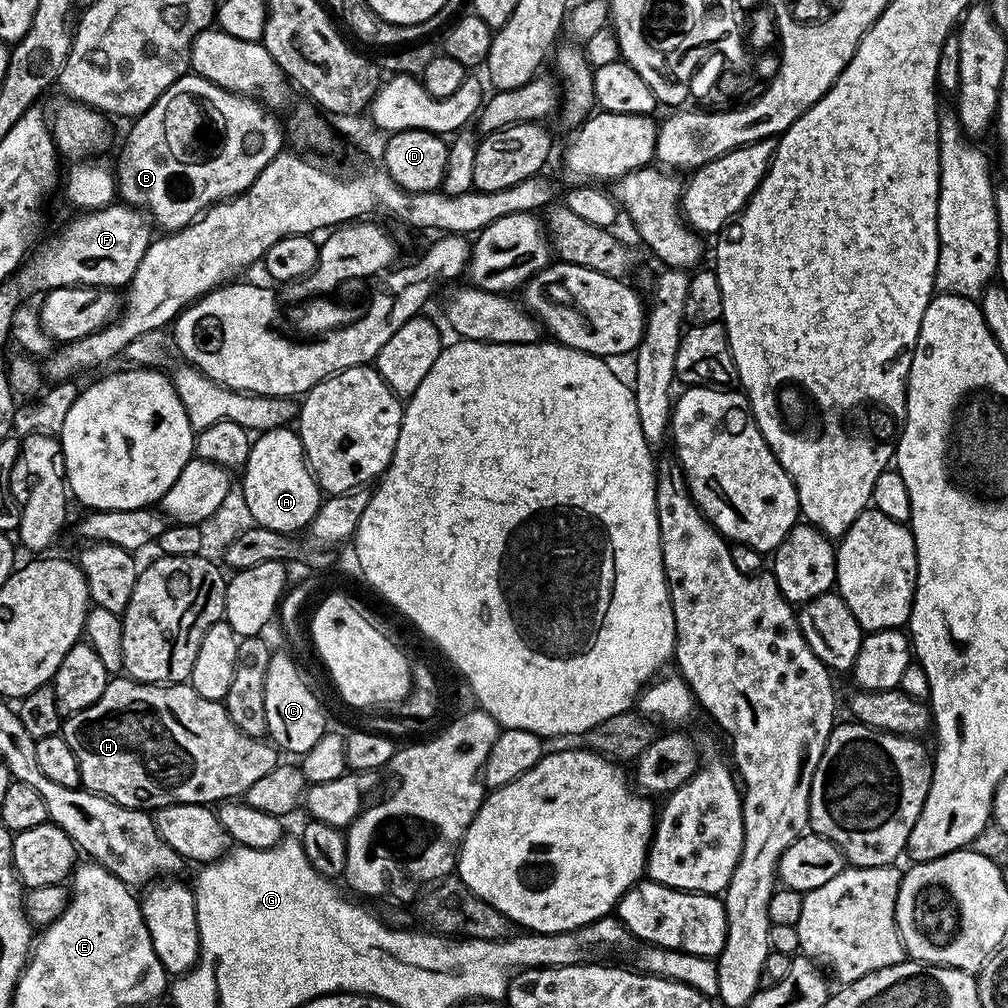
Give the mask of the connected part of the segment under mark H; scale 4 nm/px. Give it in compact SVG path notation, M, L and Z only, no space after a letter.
M120 678L109 679L106 690L102 690L102 698L98 698L98 702L94 702L94 706L86 706L86 710L78 710L78 714L67 717L62 724L62 735L66 746L70 746L70 750L74 750L74 758L78 758L78 770L80 771L80 782L85 792L96 792L99 796L110 798L114 802L118 802L127 808L143 808L145 810L155 810L165 808L166 806L174 806L175 804L206 804L209 806L219 805L221 802L231 801L233 798L243 797L246 790L250 790L250 786L254 786L254 782L258 782L258 778L263 778L266 774L270 774L270 770L274 770L278 763L277 749L273 747L267 739L257 738L255 736L247 736L242 734L242 730L238 730L238 726L234 726L234 722L230 722L228 711L224 708L223 703L219 700L211 700L210 698L202 698L202 694L198 694L198 690L194 690L191 683L183 684L143 684L131 678L123 678L124 680L116 680Z

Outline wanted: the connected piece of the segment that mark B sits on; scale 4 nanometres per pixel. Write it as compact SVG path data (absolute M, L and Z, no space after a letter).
M195 74L180 76L146 111L141 112L139 116L131 121L132 129L128 132L128 141L124 144L124 154L120 158L120 172L118 168L119 199L125 204L130 204L143 210L154 221L155 227L163 230L165 233L176 232L179 228L185 228L187 224L192 223L200 213L211 208L212 205L218 204L222 200L230 200L240 192L248 189L256 181L258 174L262 174L262 170L266 170L266 166L270 161L275 156L280 155L286 144L286 132L282 127L281 121L279 124L276 121L275 114L270 111L272 110L266 110L265 105L257 102L253 97L226 90L222 86L218 86L201 76Z

